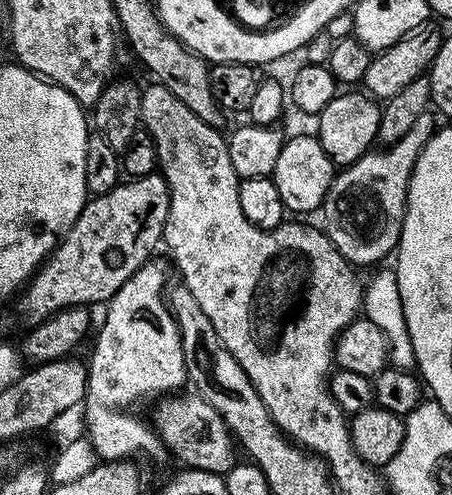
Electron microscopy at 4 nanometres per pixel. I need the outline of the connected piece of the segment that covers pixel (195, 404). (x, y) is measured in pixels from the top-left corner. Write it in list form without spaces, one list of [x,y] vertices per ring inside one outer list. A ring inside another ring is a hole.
[[[172,393],[160,398],[154,404],[155,419],[153,426],[155,432],[159,434],[164,448],[168,452],[172,451],[177,458],[183,462],[184,468],[193,471],[208,471],[214,475],[226,476],[229,469],[233,469],[237,462],[237,440],[227,427],[223,415],[209,405],[202,395],[190,393]]]

